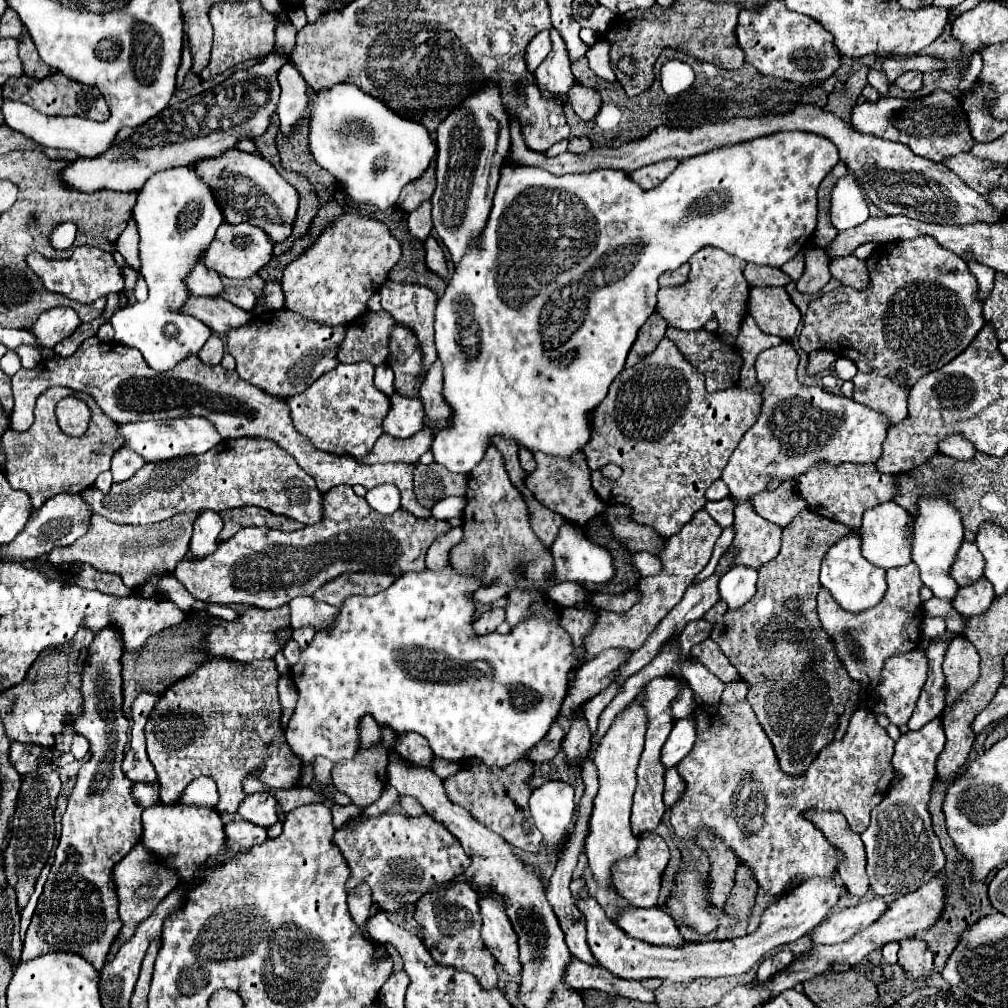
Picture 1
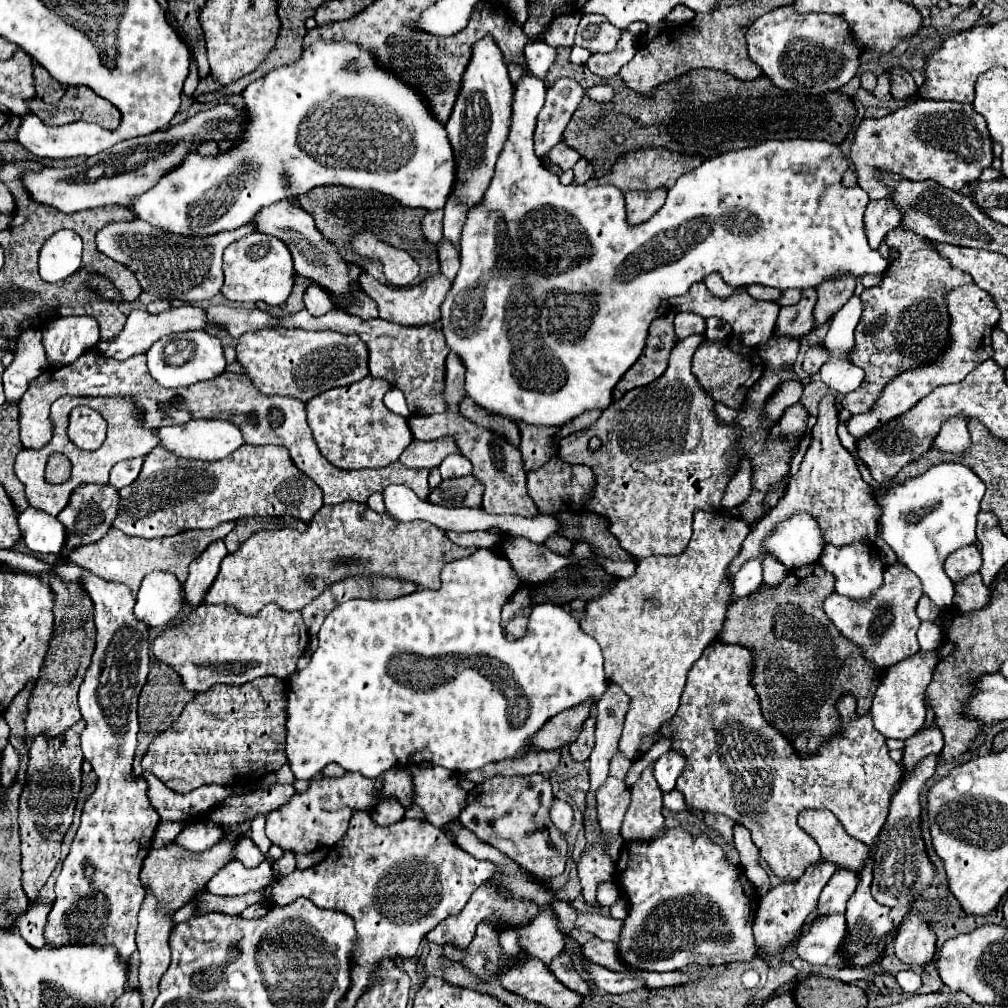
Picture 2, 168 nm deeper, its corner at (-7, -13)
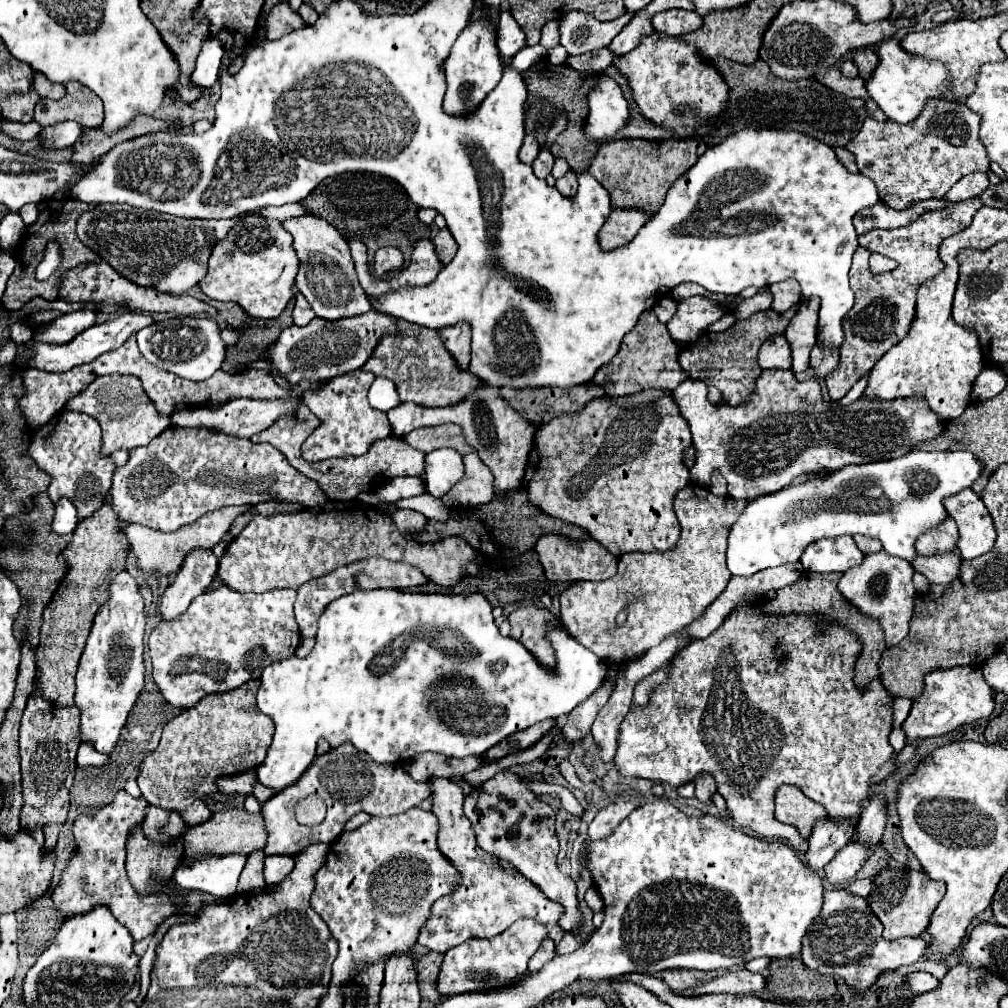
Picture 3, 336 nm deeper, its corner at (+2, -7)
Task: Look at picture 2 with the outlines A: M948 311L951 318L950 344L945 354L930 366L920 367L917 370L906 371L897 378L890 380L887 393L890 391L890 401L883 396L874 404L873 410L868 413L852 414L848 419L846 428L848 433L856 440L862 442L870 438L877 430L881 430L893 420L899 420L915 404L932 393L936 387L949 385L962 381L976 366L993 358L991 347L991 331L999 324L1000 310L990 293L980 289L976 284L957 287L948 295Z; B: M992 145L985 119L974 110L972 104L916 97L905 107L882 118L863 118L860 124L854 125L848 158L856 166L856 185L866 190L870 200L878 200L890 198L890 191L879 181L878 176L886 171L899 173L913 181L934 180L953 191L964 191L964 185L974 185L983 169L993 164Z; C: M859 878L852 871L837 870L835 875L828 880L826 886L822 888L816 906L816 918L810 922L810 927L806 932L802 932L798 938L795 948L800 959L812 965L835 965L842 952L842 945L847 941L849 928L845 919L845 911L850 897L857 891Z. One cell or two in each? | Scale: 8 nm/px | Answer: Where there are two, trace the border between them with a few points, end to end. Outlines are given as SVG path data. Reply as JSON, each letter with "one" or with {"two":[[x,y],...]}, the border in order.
{"A":"one","B":"one","C":{"two":[[844,914],[832,913],[816,918]]}}

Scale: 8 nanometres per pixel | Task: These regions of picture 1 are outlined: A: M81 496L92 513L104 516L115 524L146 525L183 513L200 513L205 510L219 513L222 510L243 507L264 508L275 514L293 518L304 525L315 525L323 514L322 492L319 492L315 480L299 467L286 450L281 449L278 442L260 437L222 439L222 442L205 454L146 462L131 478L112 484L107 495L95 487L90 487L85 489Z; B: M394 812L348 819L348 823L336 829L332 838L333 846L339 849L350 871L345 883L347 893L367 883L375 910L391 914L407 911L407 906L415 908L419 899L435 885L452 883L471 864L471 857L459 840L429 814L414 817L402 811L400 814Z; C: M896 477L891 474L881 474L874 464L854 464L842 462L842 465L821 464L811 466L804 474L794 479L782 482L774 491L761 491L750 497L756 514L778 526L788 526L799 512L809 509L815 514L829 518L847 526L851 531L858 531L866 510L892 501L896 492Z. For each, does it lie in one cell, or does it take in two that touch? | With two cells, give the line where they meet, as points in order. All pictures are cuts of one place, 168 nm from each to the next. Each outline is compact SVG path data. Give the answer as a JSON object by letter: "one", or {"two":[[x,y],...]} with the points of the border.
{"A":"one","B":"one","C":{"two":[[794,479],[794,491],[806,503],[807,508]]}}

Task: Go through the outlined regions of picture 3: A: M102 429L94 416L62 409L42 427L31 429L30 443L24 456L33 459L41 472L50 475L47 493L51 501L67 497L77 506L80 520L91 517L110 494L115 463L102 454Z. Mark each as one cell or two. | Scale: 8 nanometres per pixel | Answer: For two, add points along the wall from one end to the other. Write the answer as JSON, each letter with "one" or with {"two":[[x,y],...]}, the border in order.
{"A":"one"}

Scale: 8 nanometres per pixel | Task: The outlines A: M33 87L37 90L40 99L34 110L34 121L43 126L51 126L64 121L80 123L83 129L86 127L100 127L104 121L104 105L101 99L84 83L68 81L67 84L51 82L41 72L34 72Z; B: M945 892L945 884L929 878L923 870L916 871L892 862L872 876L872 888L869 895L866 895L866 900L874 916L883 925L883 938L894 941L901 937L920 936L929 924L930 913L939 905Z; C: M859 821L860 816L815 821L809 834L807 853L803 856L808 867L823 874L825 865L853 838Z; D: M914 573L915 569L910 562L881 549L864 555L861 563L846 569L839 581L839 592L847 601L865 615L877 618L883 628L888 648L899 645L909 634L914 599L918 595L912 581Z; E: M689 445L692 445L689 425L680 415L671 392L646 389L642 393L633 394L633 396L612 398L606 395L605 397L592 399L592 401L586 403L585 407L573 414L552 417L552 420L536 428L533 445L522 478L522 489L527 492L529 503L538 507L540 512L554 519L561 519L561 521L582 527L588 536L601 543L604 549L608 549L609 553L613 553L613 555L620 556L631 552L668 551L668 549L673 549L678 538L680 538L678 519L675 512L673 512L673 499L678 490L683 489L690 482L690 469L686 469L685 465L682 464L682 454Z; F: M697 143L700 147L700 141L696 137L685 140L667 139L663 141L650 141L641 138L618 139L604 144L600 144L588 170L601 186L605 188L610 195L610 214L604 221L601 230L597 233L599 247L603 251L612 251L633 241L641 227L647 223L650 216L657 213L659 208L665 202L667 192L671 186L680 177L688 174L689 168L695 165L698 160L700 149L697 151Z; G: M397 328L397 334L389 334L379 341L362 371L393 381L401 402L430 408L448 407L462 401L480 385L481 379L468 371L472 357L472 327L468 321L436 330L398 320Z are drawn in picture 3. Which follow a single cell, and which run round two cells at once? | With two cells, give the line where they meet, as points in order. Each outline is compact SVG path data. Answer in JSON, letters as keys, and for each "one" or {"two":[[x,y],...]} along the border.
{"A":{"two":[[65,84],[65,93],[60,98],[42,98]]},"B":"one","C":"one","D":"one","E":"one","F":{"two":[[610,210],[612,208],[639,208],[650,215]]},"G":{"two":[[438,330],[437,336],[444,346],[456,362],[467,370]]}}

